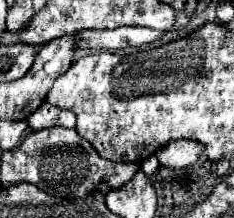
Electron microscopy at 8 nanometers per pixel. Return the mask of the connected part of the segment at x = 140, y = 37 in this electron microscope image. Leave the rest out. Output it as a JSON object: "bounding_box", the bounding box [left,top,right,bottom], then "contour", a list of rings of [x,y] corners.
{"bounding_box":[78,26,164,50],"contour":[[[124,26],[116,30],[86,30],[80,32],[78,46],[82,48],[108,48],[108,50],[124,50],[128,46],[144,46],[156,42],[164,36],[160,30],[140,28],[140,26]]]}

